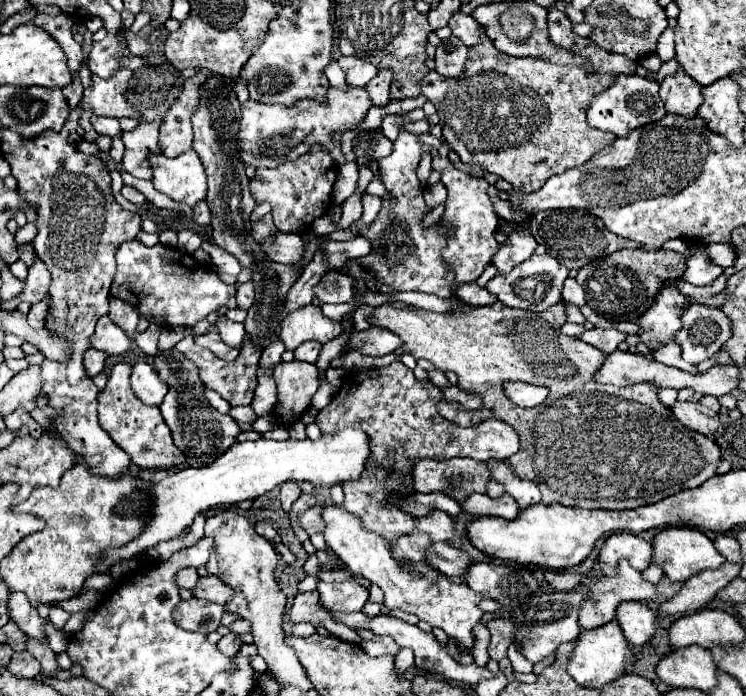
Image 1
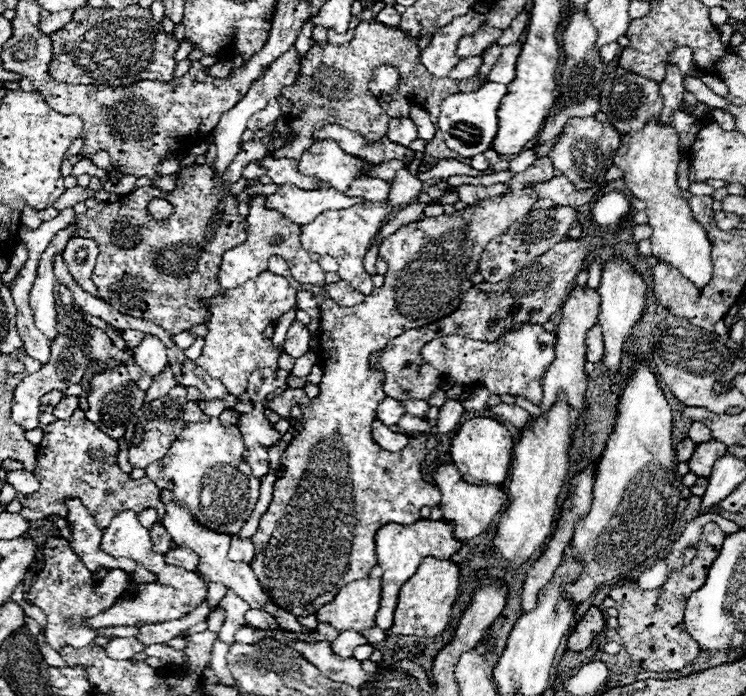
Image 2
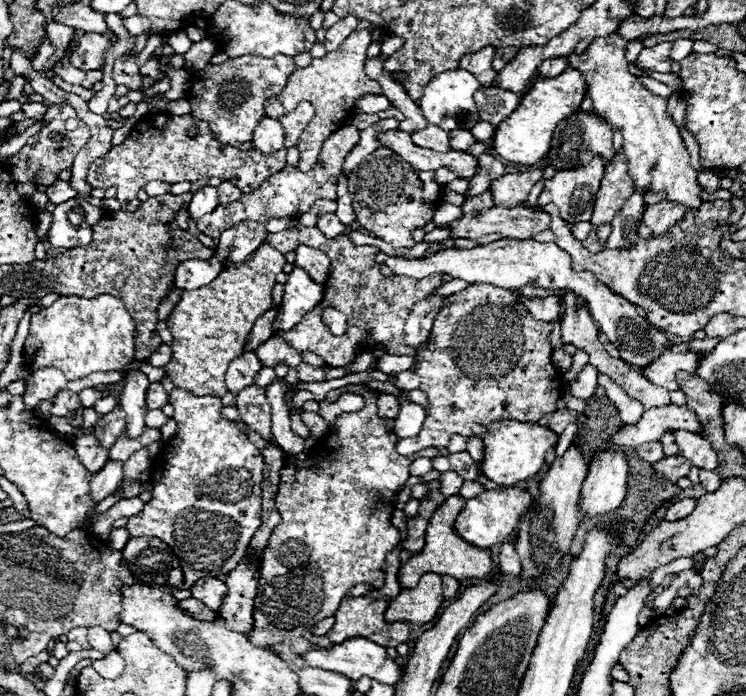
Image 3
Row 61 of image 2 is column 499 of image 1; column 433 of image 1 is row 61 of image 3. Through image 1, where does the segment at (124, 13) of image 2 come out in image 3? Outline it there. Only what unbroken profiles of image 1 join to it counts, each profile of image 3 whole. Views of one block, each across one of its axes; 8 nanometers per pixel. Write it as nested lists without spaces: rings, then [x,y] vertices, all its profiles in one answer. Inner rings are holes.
[[[84,34],[78,42],[76,52],[70,62],[78,70],[98,70],[104,64],[104,48],[112,46],[110,38],[104,34]]]

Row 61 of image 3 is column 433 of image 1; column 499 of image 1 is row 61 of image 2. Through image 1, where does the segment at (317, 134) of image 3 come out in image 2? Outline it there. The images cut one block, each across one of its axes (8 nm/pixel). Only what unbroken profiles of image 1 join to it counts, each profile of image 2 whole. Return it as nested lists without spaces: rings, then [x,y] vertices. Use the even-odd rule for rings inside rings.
[[[360,22],[354,30],[354,38],[348,44],[314,44],[312,50],[302,58],[296,86],[286,86],[282,90],[282,96],[294,104],[292,114],[288,116],[288,124],[296,138],[278,148],[274,152],[274,158],[298,160],[300,154],[316,142],[314,132],[328,124],[338,124],[342,128],[358,132],[366,140],[366,144],[374,144],[384,138],[390,118],[376,104],[376,98],[368,88],[372,72],[378,66],[392,66],[398,70],[400,94],[406,96],[412,104],[422,106],[434,124],[438,122],[442,100],[458,92],[458,80],[434,78],[432,74],[428,74],[428,70],[420,64],[420,50],[416,46],[416,40],[404,38],[398,28],[390,28],[380,22]]]

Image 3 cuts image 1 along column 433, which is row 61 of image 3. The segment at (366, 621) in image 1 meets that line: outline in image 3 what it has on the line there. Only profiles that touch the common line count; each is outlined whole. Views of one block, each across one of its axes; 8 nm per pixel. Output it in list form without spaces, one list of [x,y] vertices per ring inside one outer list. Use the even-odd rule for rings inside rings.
[[[662,42],[660,46],[652,46],[652,48],[644,48],[638,58],[636,64],[640,68],[646,70],[654,70],[654,72],[670,72],[670,50],[672,50],[672,42]]]

